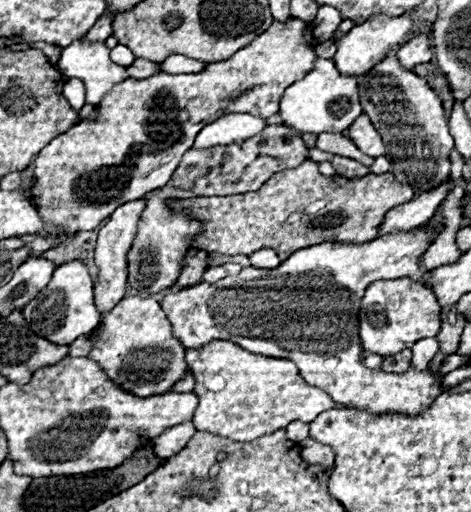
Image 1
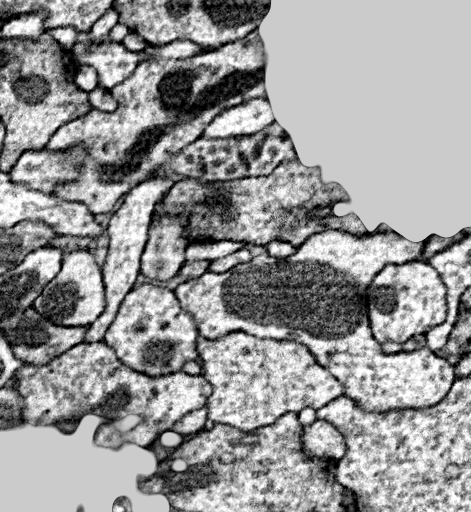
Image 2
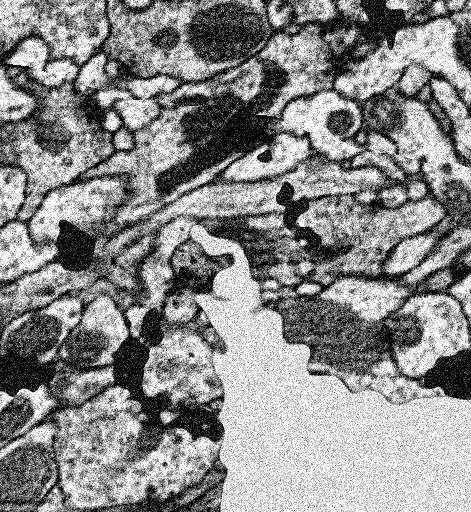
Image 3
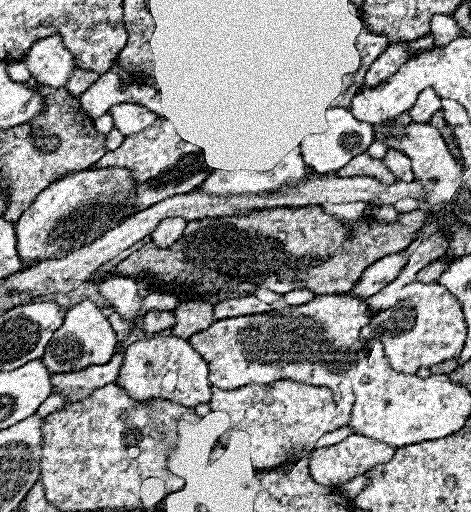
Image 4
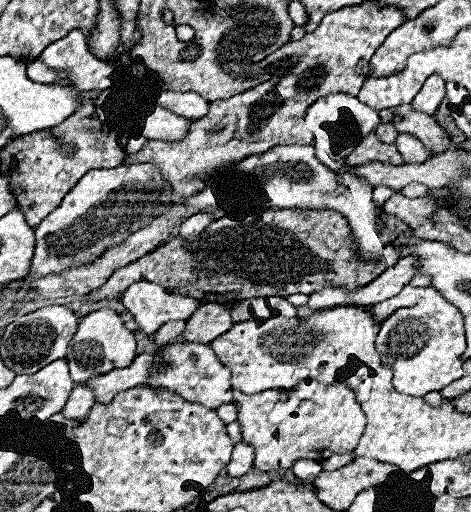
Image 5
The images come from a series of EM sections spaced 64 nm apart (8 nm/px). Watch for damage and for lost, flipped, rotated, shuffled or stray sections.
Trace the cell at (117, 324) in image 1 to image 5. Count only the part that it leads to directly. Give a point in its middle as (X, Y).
(194, 373)

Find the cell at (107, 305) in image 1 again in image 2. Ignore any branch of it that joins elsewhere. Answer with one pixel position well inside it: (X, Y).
(128, 232)

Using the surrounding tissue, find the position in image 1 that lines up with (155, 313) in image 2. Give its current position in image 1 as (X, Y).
(144, 327)

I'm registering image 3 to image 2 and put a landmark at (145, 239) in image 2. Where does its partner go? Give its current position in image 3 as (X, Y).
(170, 280)

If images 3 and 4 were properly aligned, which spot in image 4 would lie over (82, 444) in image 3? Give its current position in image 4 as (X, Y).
(63, 446)

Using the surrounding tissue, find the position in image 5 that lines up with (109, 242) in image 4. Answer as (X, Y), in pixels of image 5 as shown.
(129, 245)

